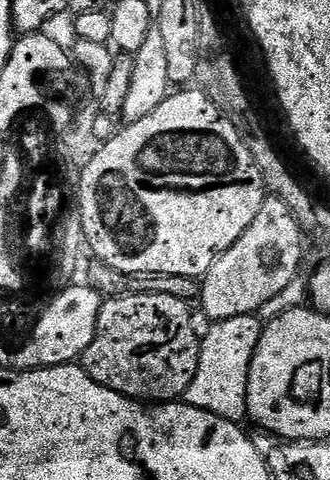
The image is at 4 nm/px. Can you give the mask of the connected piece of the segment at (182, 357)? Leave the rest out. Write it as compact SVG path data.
M149 291L143 295L115 295L103 302L92 345L82 354L80 365L102 387L112 389L128 399L146 405L161 405L181 400L192 377L196 377L196 365L200 357L199 332L194 332L194 319L185 298L164 291Z

